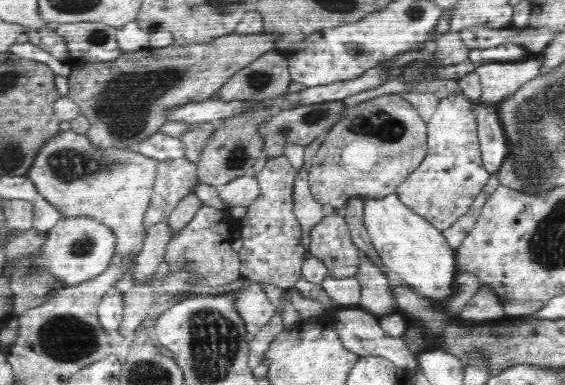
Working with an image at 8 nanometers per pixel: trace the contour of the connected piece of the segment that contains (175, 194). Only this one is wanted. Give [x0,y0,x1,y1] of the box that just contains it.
[144,157,198,227]

